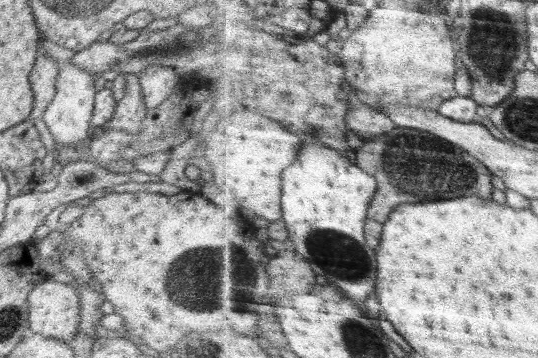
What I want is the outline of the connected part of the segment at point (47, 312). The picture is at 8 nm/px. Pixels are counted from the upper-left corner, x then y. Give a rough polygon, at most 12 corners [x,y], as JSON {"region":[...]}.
{"region":[[52,278],[29,293],[29,328],[69,342],[80,296]]}

